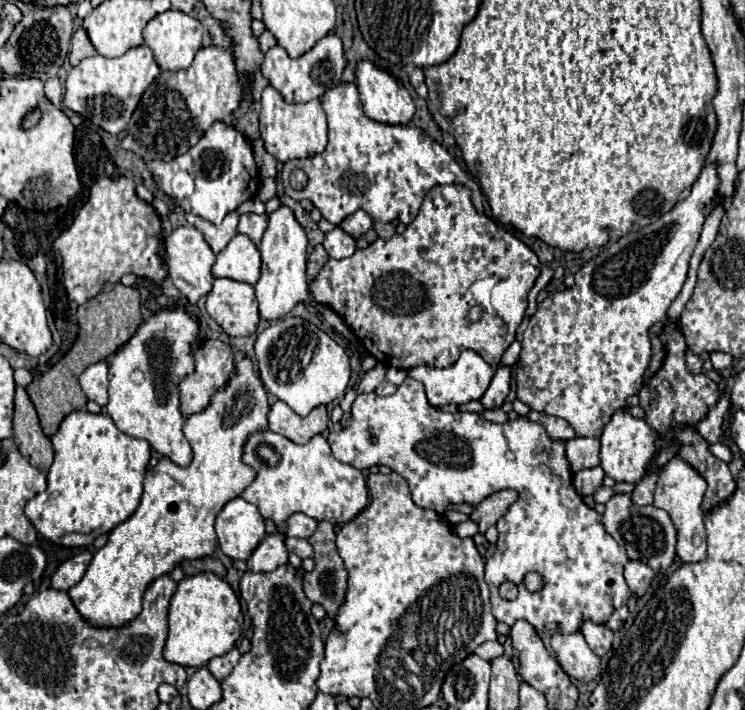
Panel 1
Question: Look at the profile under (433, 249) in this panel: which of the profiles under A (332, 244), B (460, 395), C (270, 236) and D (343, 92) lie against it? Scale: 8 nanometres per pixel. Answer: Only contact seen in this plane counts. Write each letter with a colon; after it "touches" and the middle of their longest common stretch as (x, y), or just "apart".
A: touches (344, 257)
B: touches (456, 361)
C: touches (308, 289)
D: touches (433, 187)

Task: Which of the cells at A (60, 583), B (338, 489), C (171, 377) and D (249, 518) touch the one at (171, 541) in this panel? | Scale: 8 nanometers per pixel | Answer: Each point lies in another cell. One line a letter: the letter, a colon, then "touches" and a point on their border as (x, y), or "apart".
A: touches (83, 573)
B: touches (245, 463)
C: touches (188, 443)
D: touches (217, 515)

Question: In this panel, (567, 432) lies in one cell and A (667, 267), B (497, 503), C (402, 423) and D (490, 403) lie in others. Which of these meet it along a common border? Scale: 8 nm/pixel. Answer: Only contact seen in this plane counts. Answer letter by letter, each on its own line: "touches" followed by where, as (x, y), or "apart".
A: touches (557, 417)
B: apart
C: touches (545, 429)
D: apart

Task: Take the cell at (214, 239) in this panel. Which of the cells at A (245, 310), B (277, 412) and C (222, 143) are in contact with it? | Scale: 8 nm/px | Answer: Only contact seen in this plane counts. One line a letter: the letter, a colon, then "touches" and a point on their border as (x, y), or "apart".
A: apart
B: apart
C: touches (207, 219)

